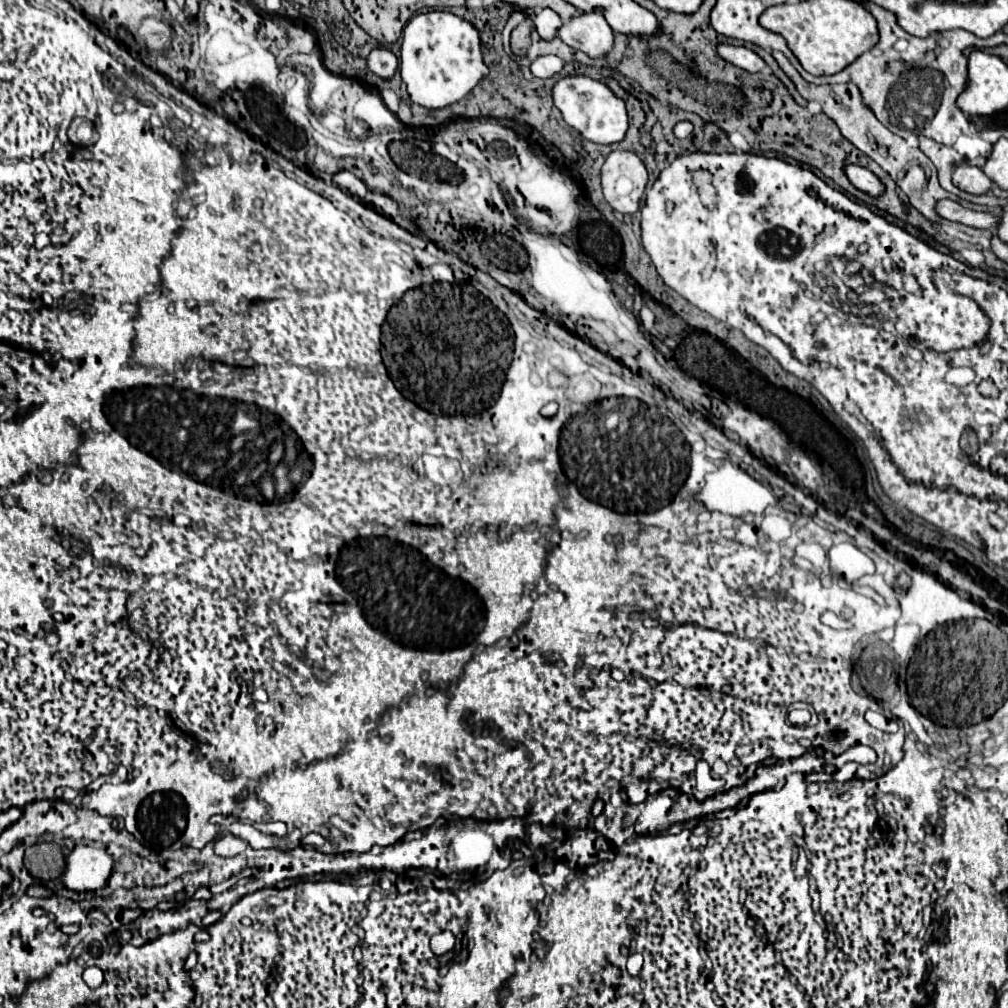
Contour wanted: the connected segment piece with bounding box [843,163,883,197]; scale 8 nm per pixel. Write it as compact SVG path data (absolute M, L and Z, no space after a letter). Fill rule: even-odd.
M845 163L845 165L843 165L843 171L845 171L847 179L849 179L857 189L861 189L861 191L873 195L873 197L877 197L877 195L883 193L881 181L879 181L869 169L865 169L865 167L861 167L861 165L855 165L855 163Z

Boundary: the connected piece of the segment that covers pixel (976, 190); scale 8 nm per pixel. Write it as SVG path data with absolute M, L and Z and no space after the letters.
M963 163L955 169L953 183L959 189L973 193L973 195L983 195L993 187L993 181L979 167L973 167L973 165L967 165L967 163Z

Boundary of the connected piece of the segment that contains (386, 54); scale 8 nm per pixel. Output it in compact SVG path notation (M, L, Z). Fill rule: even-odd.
M373 49L367 57L367 67L381 79L391 79L397 71L397 57L389 49Z

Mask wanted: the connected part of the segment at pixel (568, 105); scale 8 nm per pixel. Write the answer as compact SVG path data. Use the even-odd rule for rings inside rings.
M585 75L561 77L553 85L553 101L555 101L555 107L561 111L563 119L575 131L579 131L587 141L601 143L601 145L613 145L613 143L621 142L625 137L628 129L625 101L619 99L605 83L585 77Z

